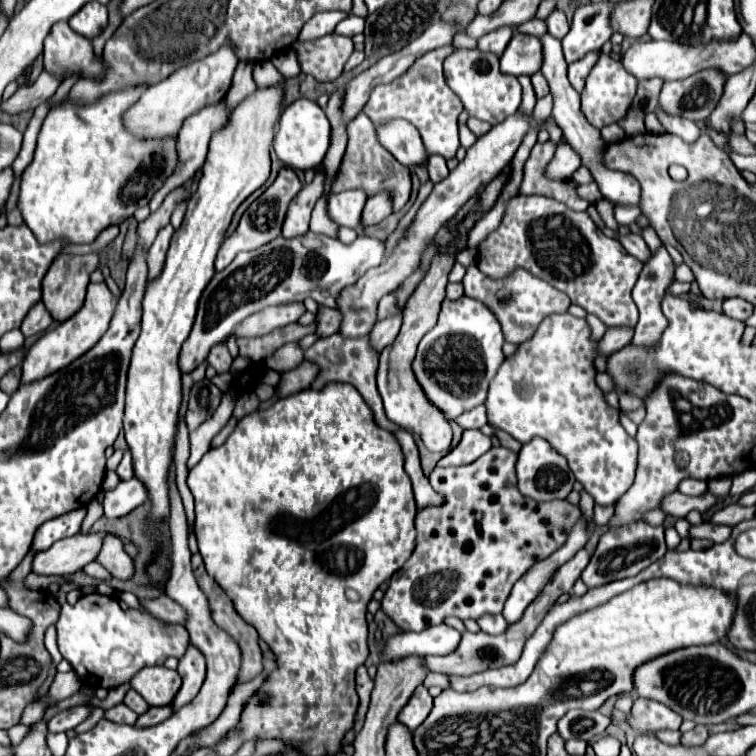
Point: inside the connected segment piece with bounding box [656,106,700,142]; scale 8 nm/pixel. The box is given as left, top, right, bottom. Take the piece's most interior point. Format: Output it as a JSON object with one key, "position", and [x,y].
{"position":[675,124]}

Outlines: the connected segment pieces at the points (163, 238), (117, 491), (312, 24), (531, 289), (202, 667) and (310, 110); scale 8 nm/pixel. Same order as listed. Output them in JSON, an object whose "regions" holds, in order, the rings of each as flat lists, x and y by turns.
{"regions":[[[170,226,162,228,158,232,154,244,148,250,148,282,150,280,156,280,158,278,158,272,162,272,162,266,164,266,164,260,166,260,166,252,168,252,168,246,170,246,172,232,174,232,174,228,170,228]],[[136,476,132,480,120,480,116,488,104,490,104,516,108,518,120,518,134,510,136,506,144,504,148,500,148,490,142,486]],[[320,12,320,14,316,14,316,16,312,16,310,22,304,24,298,40,304,42,304,40,314,40,314,38,326,36,326,34,334,32,336,24,346,16,348,16,346,12]],[[470,266,462,284,464,284,464,294,468,298,474,298,488,306,488,310,498,318,498,322,502,326,504,340,512,342,512,344,522,344,524,340,528,340,534,334,534,328,538,328,538,324,546,316,550,316,554,312,566,312,570,306,570,298,564,292,556,290,554,286,540,280,538,276,532,276,524,268,516,268,502,280,494,280,494,278,482,274,476,266]],[[188,644,186,654,180,658,178,674,182,676,182,688,178,690,178,694,172,702,174,710,182,708,182,704,188,704,202,688,202,682,206,676,206,660,204,660,204,654,198,652,196,646]],[[300,98,284,108,276,138,274,138,274,150,286,166,298,168,298,170,314,168,324,160,328,146,330,146,330,122,324,110,316,102]]]}

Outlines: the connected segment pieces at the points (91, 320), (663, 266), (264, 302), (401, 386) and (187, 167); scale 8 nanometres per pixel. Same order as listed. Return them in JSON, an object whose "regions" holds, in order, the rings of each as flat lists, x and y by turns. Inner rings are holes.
{"regions":[[[106,282,88,284,84,306,72,318,68,318,66,322,58,324,50,332,42,334,32,344,32,348,28,350,28,354,26,354,24,362,22,362,22,382,40,380,40,378,44,378,44,376,68,366,70,362,80,358,84,352,88,352,102,338,102,334,108,330,108,324,110,324,110,318,114,314,116,304,118,304,118,296,114,296,110,292]],[[660,246,654,254,654,258,650,262,644,264,642,272,640,272,638,282,634,286,634,302,640,310,640,320,636,324,636,332,634,332,634,346,644,346,644,348,654,348,660,342,662,330,666,328,666,318,662,314,662,300,664,300,664,290,668,288,668,284,672,282,674,276,674,262,668,254,668,250,664,246]],[[308,232,290,240,278,236,258,250,238,254,226,270,214,274,214,278,202,292,194,328,186,338,186,344,182,346,178,358,180,372,192,372,198,364,204,362,212,346,232,334,238,322,266,306,302,302,310,296,322,306,336,308,336,298,340,290,354,284,360,276,366,274,366,270,382,264,384,252,384,240,378,238,358,236,354,244,344,246,330,236]],[[512,162,492,180,486,184,486,188,482,190,482,194,478,196,478,206,476,210,468,212,454,228,454,240,450,240,450,244,446,248,436,248,436,254,426,270,426,274,422,276,420,284,414,288,414,292,410,294,410,298,406,300,404,304,404,310,402,310,402,330,398,334,398,338,394,340,394,344,390,344,382,354,380,354,380,366,378,366,378,392,384,400,384,408,386,408,386,416,400,424,402,428,418,434,422,438,422,442,426,444,426,448,430,452,442,452,442,450,448,450,450,448,450,442,452,442,452,428,448,424,448,420,442,416,442,412,438,412,438,408,434,408,420,384,416,382,414,378,414,372,412,372,412,360,414,360,414,354,416,354,416,346,418,342,422,340,422,336,434,328,436,320,438,320,438,312,440,312,440,304,444,300,444,290,446,290,446,284,448,284,448,274,456,262,456,254,466,250,468,248,468,232,474,228,474,224,490,210,494,208,494,204,498,202,504,186,510,182,512,178]],[[220,100,218,104,206,106,204,110,200,110,198,114,194,114,192,118,188,118,188,120,184,122,184,126,182,126,180,132,178,132,178,144,176,144,176,150,178,150,178,166,176,166,176,170,164,180,162,188,154,192,154,196,152,196,150,204,148,204,152,212,162,204,162,200,166,198,168,192,172,192,174,188,178,188,178,186,182,186,184,182,188,182,188,180,194,176,194,172,196,172,198,168,202,168,202,164,204,164,204,160,206,160,210,136,212,136,214,130,218,130,218,128,222,128,222,126,226,124,228,116,230,116,230,110,226,110,226,108,224,108,224,100]]]}

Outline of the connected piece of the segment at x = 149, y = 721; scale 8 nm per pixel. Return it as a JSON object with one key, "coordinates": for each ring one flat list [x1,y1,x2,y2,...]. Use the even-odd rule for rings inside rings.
{"coordinates":[[166,704,166,706,152,706,152,708,148,708,148,710,138,718,136,724,142,726,142,728,154,726,154,724,158,724,160,720,166,720,170,714,172,714,172,704]]}

